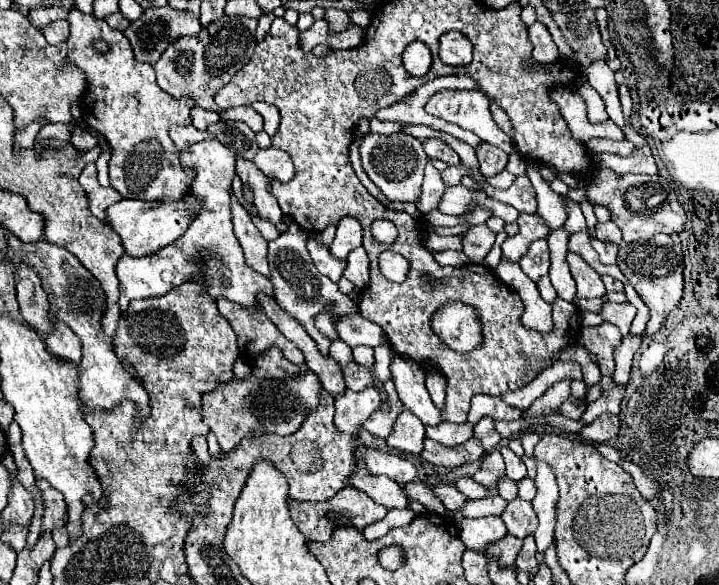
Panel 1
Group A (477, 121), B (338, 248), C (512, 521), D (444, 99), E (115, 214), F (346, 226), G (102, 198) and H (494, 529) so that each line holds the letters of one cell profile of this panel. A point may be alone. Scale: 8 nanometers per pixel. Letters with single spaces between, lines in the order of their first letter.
A D
B F
C
E
G
H

